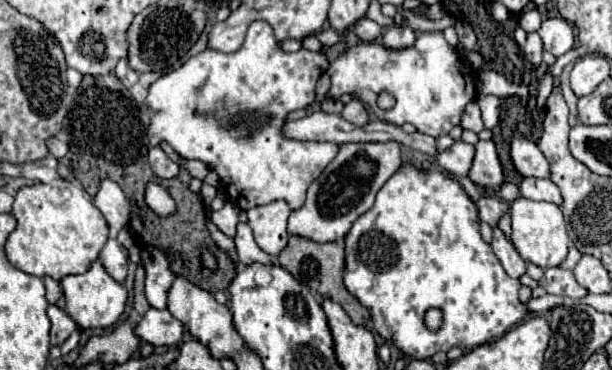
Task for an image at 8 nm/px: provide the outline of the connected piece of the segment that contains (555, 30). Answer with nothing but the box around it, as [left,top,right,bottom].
[537,16,575,57]

